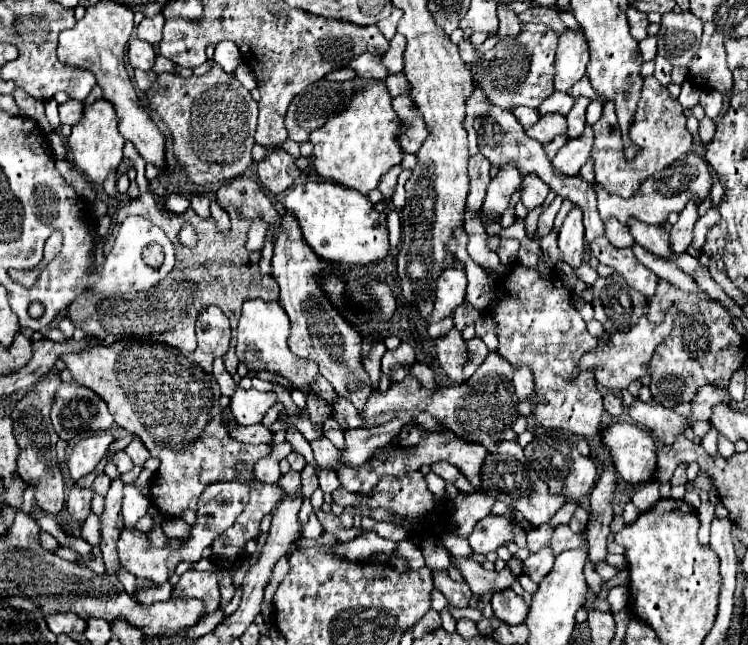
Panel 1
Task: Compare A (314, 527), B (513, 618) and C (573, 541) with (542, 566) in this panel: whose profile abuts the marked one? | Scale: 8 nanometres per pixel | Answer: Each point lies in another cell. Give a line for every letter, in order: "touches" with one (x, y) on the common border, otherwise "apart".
A: apart
B: apart
C: touches (551, 548)

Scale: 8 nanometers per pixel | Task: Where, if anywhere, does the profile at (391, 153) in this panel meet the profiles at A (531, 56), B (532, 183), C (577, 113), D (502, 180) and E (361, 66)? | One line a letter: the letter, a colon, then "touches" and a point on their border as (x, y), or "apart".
A: apart
B: apart
C: apart
D: apart
E: touches (375, 79)

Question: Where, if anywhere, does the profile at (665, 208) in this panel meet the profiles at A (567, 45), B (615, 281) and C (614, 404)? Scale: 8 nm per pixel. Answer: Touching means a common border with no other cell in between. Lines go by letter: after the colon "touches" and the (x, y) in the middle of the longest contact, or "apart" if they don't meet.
A: apart
B: apart
C: apart

